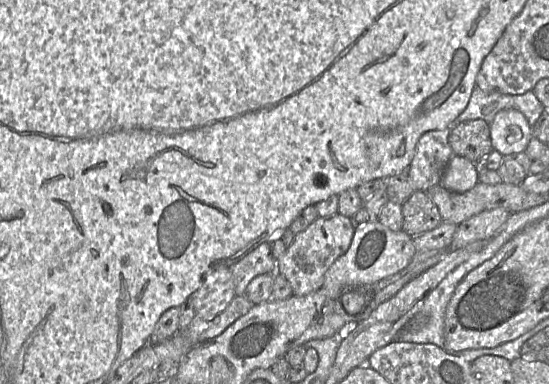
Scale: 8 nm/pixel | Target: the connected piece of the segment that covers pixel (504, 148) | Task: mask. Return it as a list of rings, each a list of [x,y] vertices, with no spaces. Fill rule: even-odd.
[[[515,109],[499,111],[490,124],[493,149],[502,155],[526,151],[533,128],[526,117]]]

